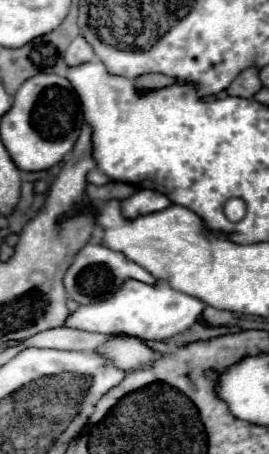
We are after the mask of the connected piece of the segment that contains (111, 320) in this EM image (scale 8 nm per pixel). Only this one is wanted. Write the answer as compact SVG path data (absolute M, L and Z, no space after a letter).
M127 280L123 288L119 288L119 292L115 292L111 298L89 306L79 306L75 312L67 316L65 326L87 332L103 332L103 334L125 332L147 340L165 340L179 332L185 332L185 328L193 326L201 318L201 314L203 314L203 302L199 298L175 292L165 282L149 286L137 280Z

